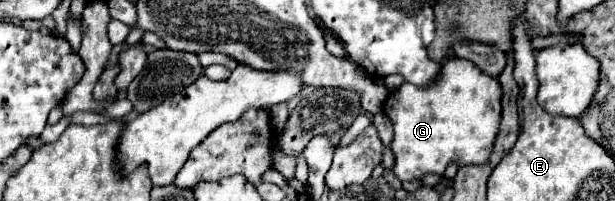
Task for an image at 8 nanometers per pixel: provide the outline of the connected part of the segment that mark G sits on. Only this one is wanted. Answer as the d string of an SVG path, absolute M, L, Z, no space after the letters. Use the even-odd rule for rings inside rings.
M448 59L442 65L442 79L430 87L404 83L384 103L384 113L394 127L392 171L400 181L422 179L426 173L442 175L450 163L482 165L492 155L500 127L500 83L484 75L466 59Z

